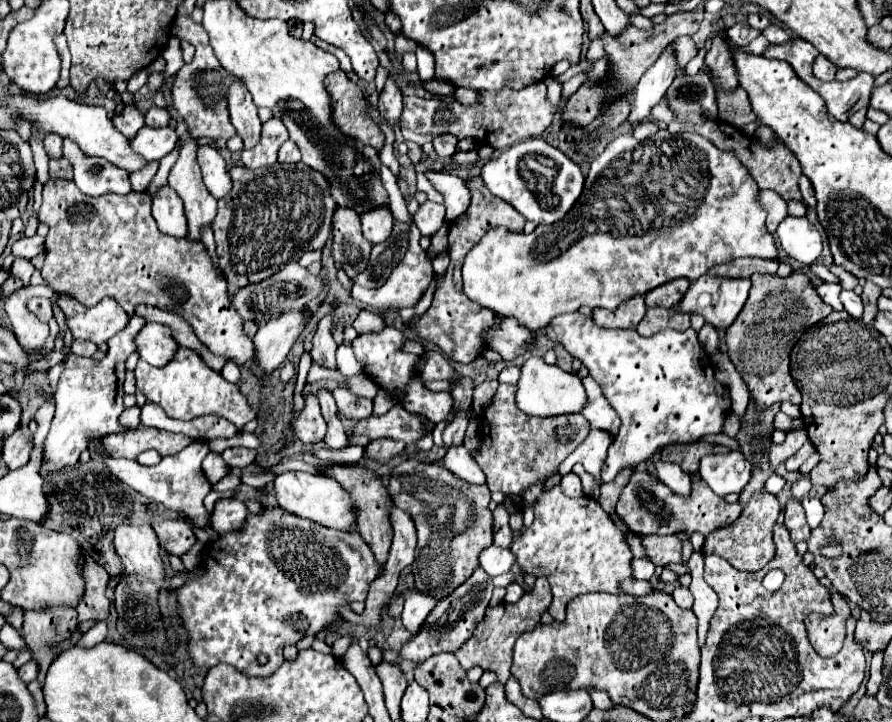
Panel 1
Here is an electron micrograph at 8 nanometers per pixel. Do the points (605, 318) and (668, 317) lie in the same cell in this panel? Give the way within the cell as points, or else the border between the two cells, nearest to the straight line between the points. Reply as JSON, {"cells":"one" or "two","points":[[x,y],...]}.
{"cells":"two","points":[[636,330],[636,328],[640,325],[640,322],[643,321],[644,316],[647,312],[647,308]]}

